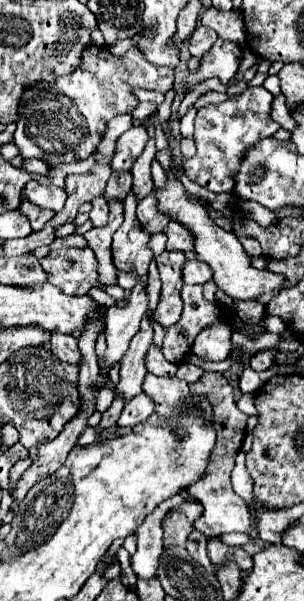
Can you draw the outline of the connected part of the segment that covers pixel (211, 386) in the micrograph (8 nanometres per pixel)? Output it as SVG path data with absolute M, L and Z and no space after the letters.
M203 373L203 377L197 383L193 383L191 389L193 389L193 393L205 393L205 397L209 397L213 411L215 411L213 427L217 429L217 445L209 457L205 477L201 481L197 481L197 485L191 485L187 489L189 497L193 497L195 501L199 501L203 505L203 515L193 523L193 527L207 537L217 537L221 533L231 533L231 531L247 533L253 525L251 507L231 487L231 471L235 465L235 455L243 445L247 417L245 417L245 413L241 413L237 409L235 399L233 399L233 387L231 387L229 379L223 377L223 373Z

